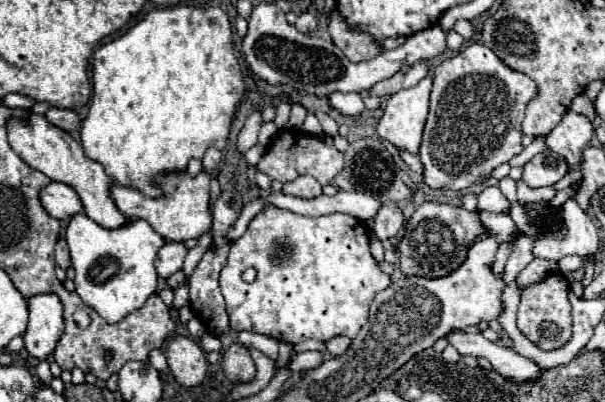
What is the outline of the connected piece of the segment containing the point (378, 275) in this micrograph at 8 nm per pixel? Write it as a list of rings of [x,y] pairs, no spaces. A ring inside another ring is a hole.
[[[266,207],[250,221],[246,233],[232,243],[228,265],[220,273],[220,289],[226,299],[230,327],[234,331],[250,329],[292,345],[304,339],[328,341],[338,335],[354,339],[368,319],[368,307],[374,295],[390,283],[390,277],[378,267],[370,253],[368,229],[362,221],[344,213],[302,217],[278,207]],[[248,267],[256,269],[252,283],[242,281],[242,273]]]

